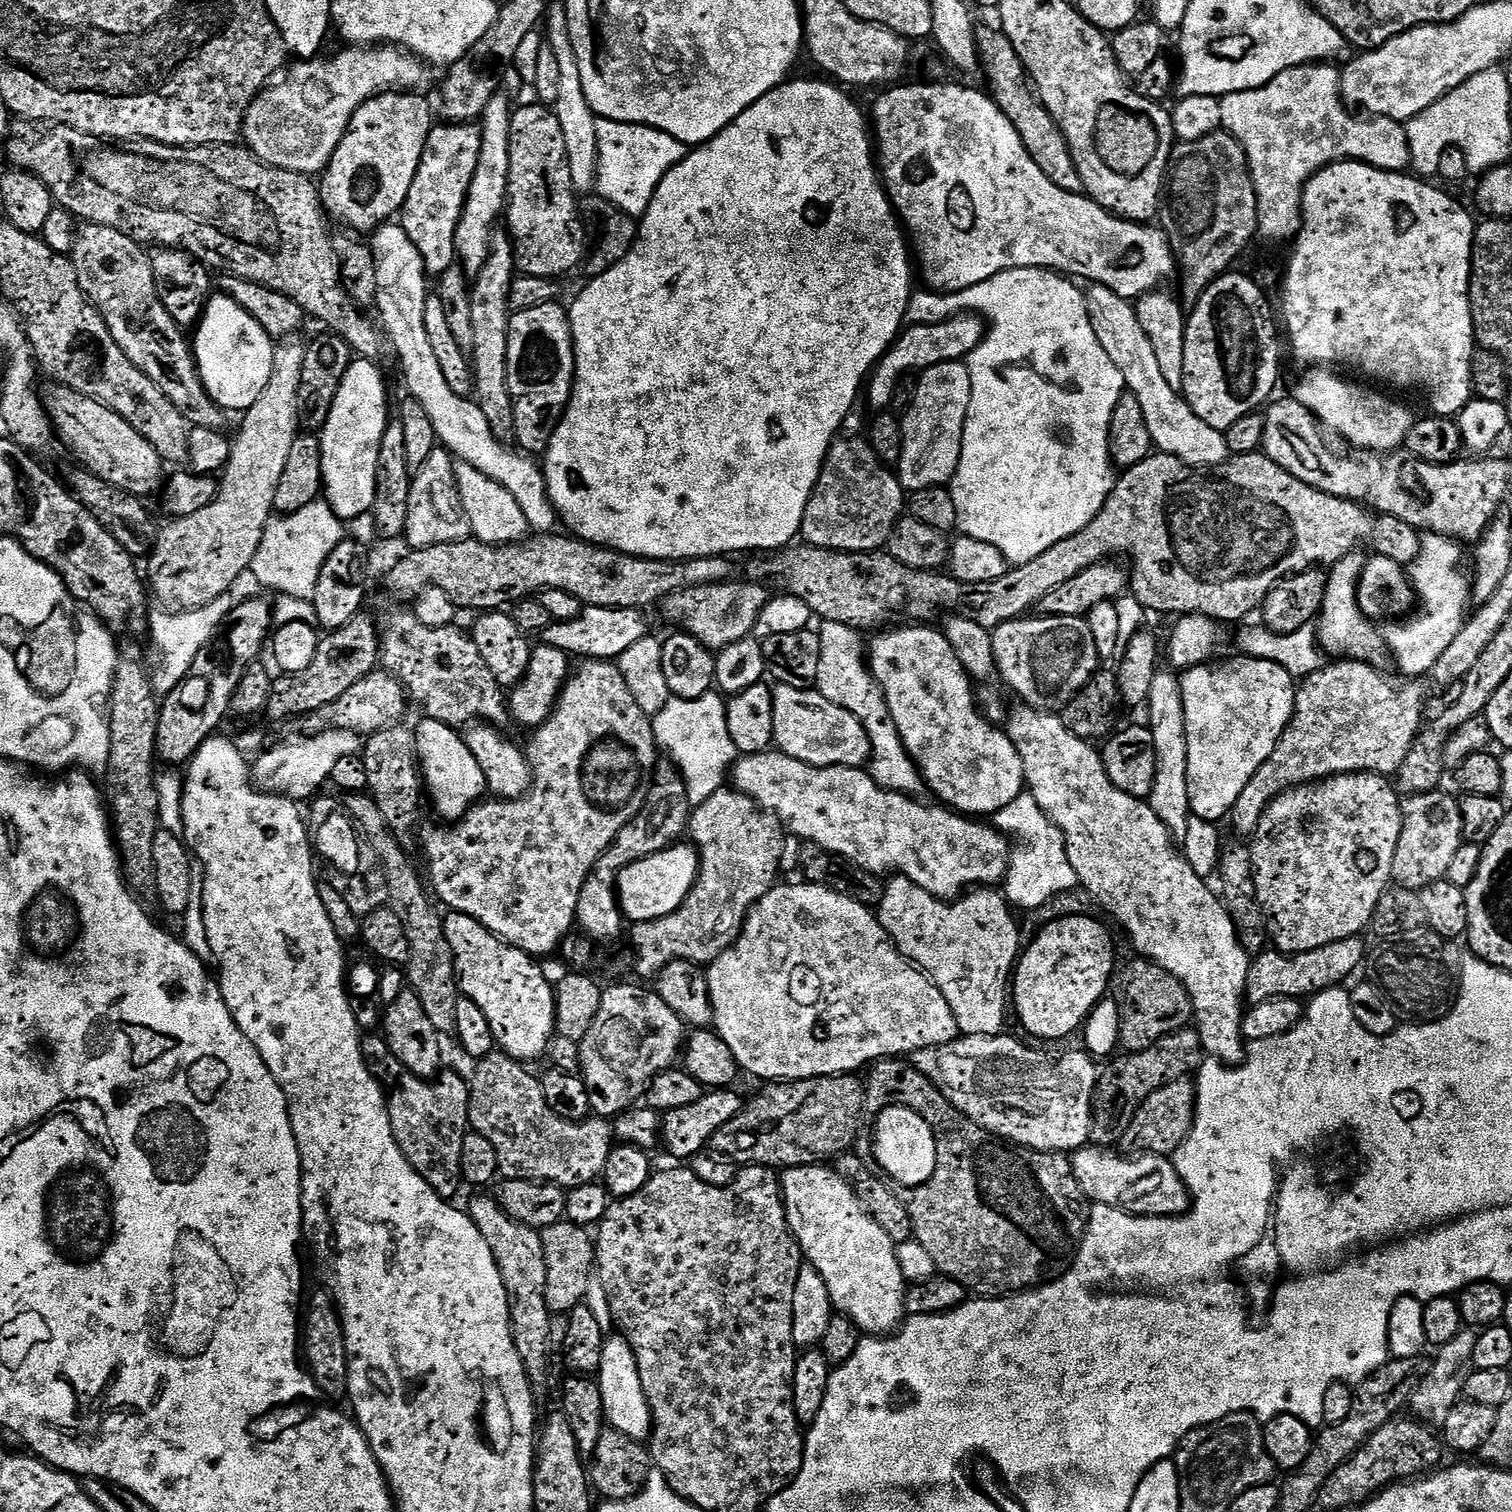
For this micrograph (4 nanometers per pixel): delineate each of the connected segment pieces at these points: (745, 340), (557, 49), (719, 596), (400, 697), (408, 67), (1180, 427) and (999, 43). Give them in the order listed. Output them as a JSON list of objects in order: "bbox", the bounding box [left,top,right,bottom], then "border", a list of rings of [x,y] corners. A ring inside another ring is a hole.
[{"bbox":[542,78,914,560],"border":[[[828,78],[819,79],[789,79],[774,90],[770,90],[762,98],[758,98],[758,102],[750,105],[745,112],[738,114],[738,118],[734,118],[732,124],[727,124],[713,140],[707,140],[704,144],[693,147],[685,155],[684,161],[670,169],[666,178],[662,178],[662,182],[657,186],[647,214],[639,217],[636,240],[626,254],[626,258],[610,266],[610,270],[606,270],[600,276],[591,277],[587,281],[588,285],[577,294],[572,308],[570,304],[568,320],[572,324],[572,349],[576,359],[576,379],[572,382],[572,396],[568,400],[568,407],[565,408],[564,415],[556,423],[556,429],[550,438],[550,446],[543,457],[542,467],[544,481],[548,483],[548,496],[552,499],[552,505],[556,507],[556,515],[562,524],[568,527],[565,529],[577,540],[585,540],[588,544],[598,544],[602,548],[613,548],[615,552],[625,552],[631,556],[641,556],[651,560],[693,560],[703,556],[728,556],[733,554],[732,552],[748,552],[751,548],[779,550],[789,547],[800,536],[802,514],[806,514],[806,502],[810,502],[812,487],[818,482],[832,441],[837,439],[839,432],[836,431],[843,426],[844,419],[851,414],[852,407],[856,404],[856,395],[859,392],[861,395],[866,377],[875,369],[884,353],[896,343],[896,337],[900,335],[905,325],[904,314],[908,300],[914,291],[914,285],[912,285],[914,260],[910,255],[910,244],[906,239],[905,229],[893,209],[892,201],[888,198],[888,191],[884,189],[882,177],[878,171],[878,160],[874,155],[874,140],[870,135],[870,124],[866,119],[865,109],[863,112],[844,93],[847,91],[839,83]]]},{"bbox":[546,3,598,194],"border":[[[549,3],[546,13],[546,42],[554,50],[554,58],[558,58],[559,89],[554,111],[558,118],[558,126],[562,126],[562,138],[566,142],[566,158],[570,162],[570,178],[572,189],[578,194],[588,194],[596,186],[596,167],[598,166],[598,130],[597,116],[590,110],[590,102],[586,102],[586,94],[582,91],[582,78],[578,74],[578,58],[574,58],[574,42],[570,42],[570,26],[568,10],[563,3]]]},{"bbox":[662,578,770,650],"border":[[[729,578],[717,584],[703,584],[693,588],[683,588],[680,592],[672,592],[662,601],[664,616],[681,624],[687,635],[695,638],[707,648],[719,650],[739,640],[747,640],[753,635],[752,627],[760,620],[760,611],[767,609],[770,595],[763,583],[752,578],[736,580]]]},{"bbox":[299,670,410,738],"border":[[[385,670],[371,672],[366,678],[354,682],[342,698],[338,698],[330,706],[310,712],[299,721],[299,731],[304,734],[327,732],[333,728],[341,728],[347,732],[355,732],[361,738],[367,738],[372,733],[390,728],[401,723],[404,711],[410,705],[410,697],[404,691],[403,684]]]},{"bbox":[242,46,429,176],"border":[[[348,46],[343,50],[329,60],[296,62],[283,73],[284,80],[265,87],[248,107],[242,140],[263,164],[303,176],[323,173],[354,114],[371,96],[389,90],[420,90],[428,80],[429,65],[399,46]]]},{"bbox":[1086,284,1230,466],"border":[[[1092,284],[1089,289],[1086,299],[1094,334],[1098,334],[1102,350],[1110,354],[1110,362],[1118,366],[1125,389],[1132,392],[1142,405],[1142,414],[1146,414],[1146,426],[1150,426],[1153,445],[1182,462],[1197,466],[1221,464],[1228,459],[1230,453],[1224,434],[1214,430],[1214,426],[1206,426],[1206,422],[1202,422],[1202,418],[1198,418],[1198,414],[1194,414],[1192,407],[1184,401],[1178,389],[1166,382],[1158,366],[1158,357],[1154,355],[1154,346],[1150,346],[1150,338],[1146,338],[1142,322],[1138,322],[1133,301],[1123,300],[1114,294],[1114,290],[1101,284]]]},{"bbox":[976,27,1084,192],"border":[[[999,27],[976,29],[976,45],[980,48],[980,58],[982,61],[982,72],[988,75],[988,80],[992,83],[990,95],[996,101],[996,105],[1010,118],[1010,126],[1018,130],[1018,138],[1022,138],[1022,146],[1034,158],[1038,170],[1054,182],[1063,192],[1084,192],[1082,178],[1076,173],[1074,158],[1070,154],[1070,146],[1054,118],[1050,118],[1050,110],[1042,103],[1030,79],[1028,72],[1024,69],[1022,58],[1018,58],[1018,50],[1006,38],[1006,34]]]}]

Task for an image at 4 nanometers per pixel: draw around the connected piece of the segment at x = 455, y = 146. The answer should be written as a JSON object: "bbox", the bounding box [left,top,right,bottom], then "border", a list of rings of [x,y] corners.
{"bbox":[398,122,482,278],"border":[[[440,122],[432,127],[426,138],[410,194],[406,194],[406,202],[398,213],[398,223],[406,230],[406,238],[414,242],[414,250],[422,256],[424,270],[429,277],[439,278],[457,261],[456,231],[474,170],[478,170],[481,150],[482,134],[476,122]]]}

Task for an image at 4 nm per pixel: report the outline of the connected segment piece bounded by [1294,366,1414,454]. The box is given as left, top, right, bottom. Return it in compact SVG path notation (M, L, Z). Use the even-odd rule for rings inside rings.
M1312 366L1305 372L1308 373L1296 384L1294 399L1313 412L1329 433L1337 432L1342 439L1353 444L1353 449L1371 450L1377 454L1391 453L1403 445L1412 429L1414 415L1402 401L1375 392L1380 390L1367 383L1355 384L1328 366Z

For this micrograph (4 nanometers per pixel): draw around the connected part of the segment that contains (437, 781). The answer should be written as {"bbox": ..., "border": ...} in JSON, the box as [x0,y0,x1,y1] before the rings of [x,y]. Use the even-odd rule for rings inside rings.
{"bbox":[414,718,485,822],"border":[[[424,718],[421,721],[420,725],[415,725],[414,735],[416,758],[420,762],[427,795],[429,792],[433,796],[432,804],[444,822],[458,821],[485,795],[482,766],[478,766],[478,758],[470,754],[463,735],[457,729],[437,720]]]}

